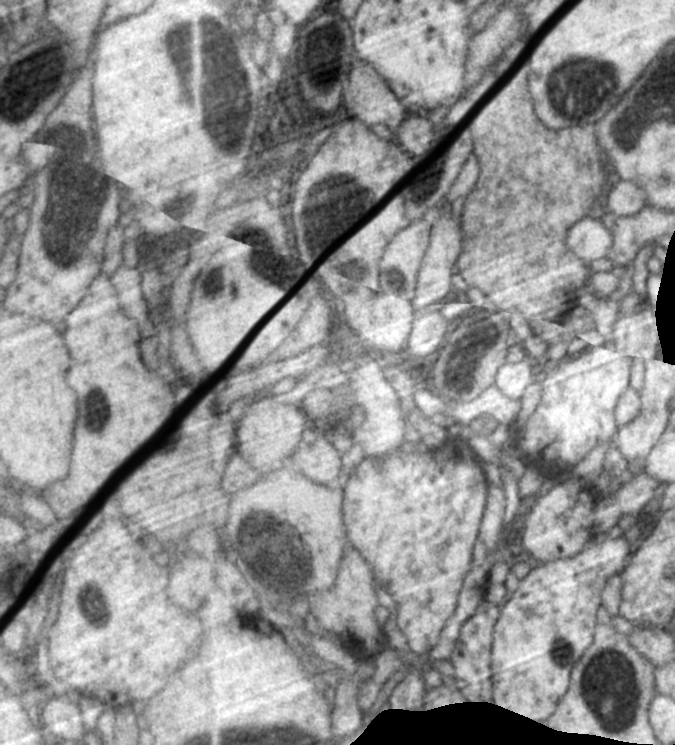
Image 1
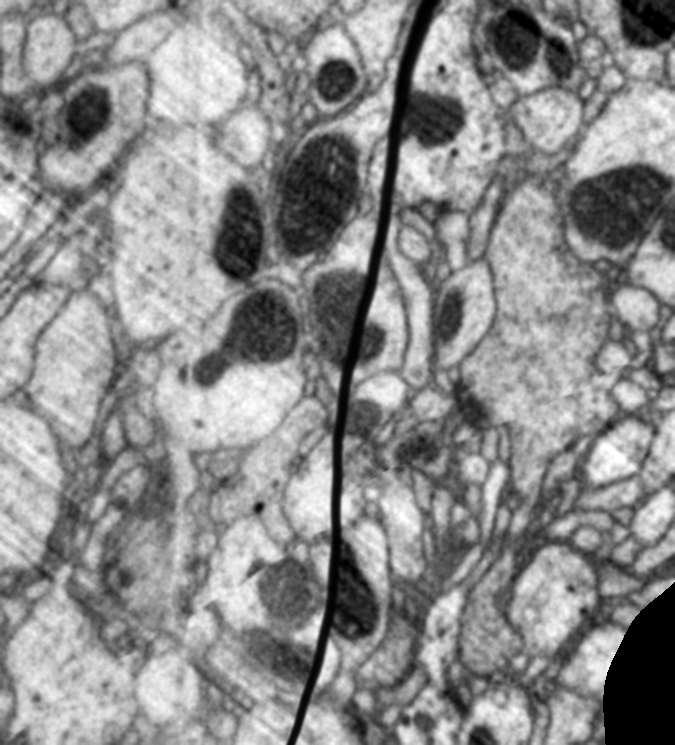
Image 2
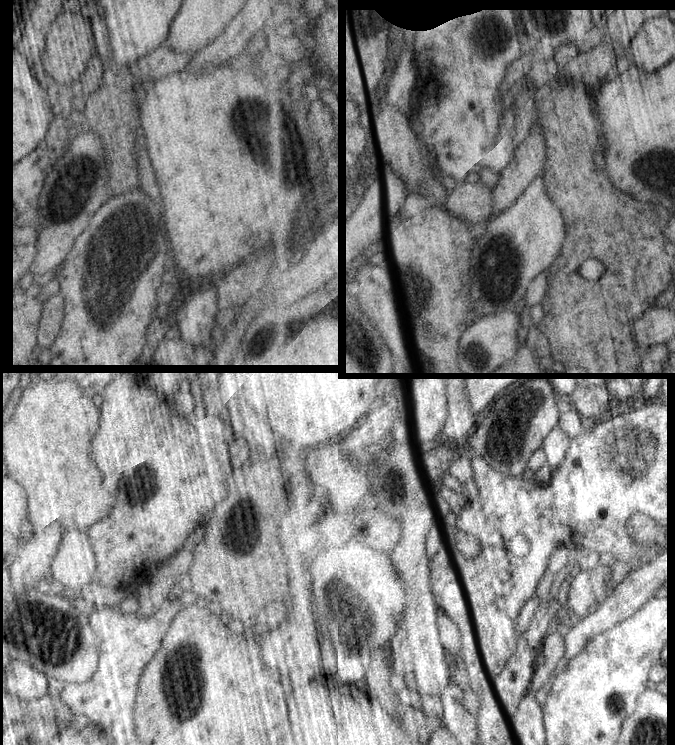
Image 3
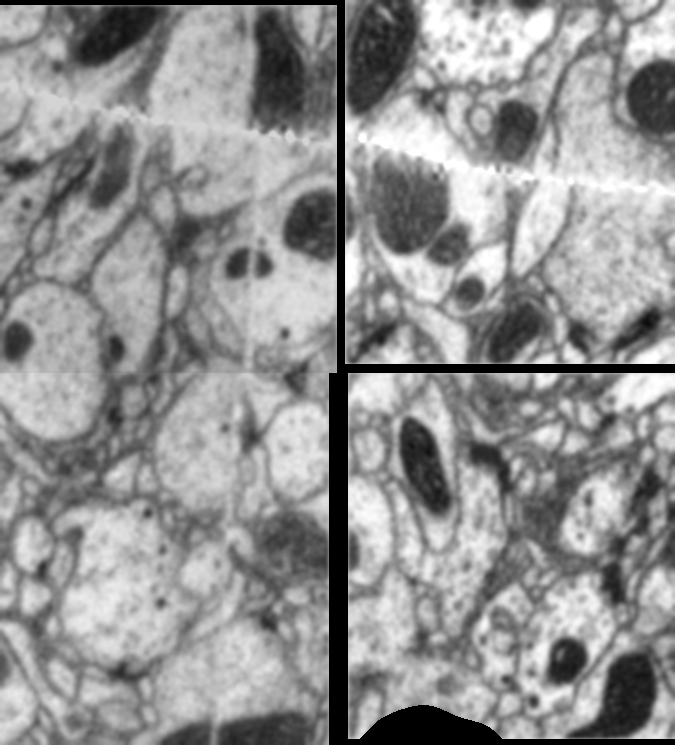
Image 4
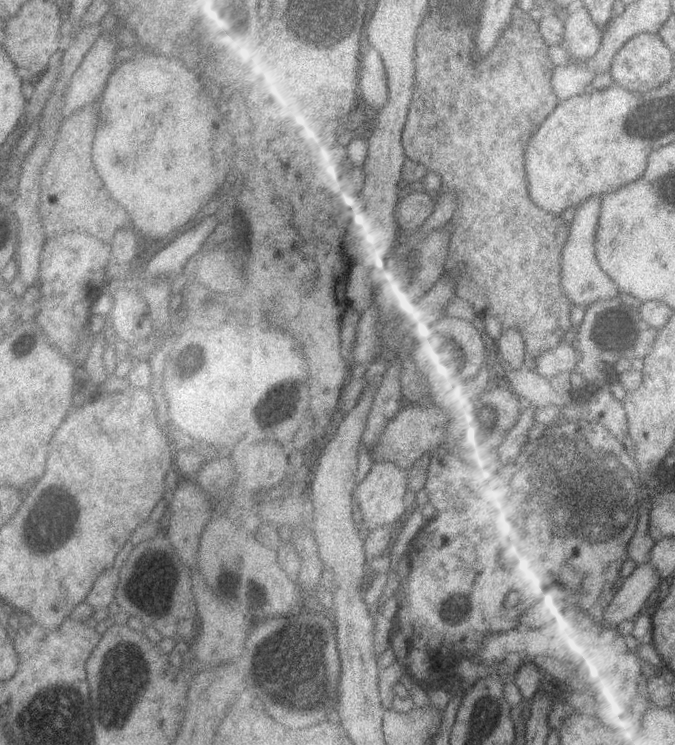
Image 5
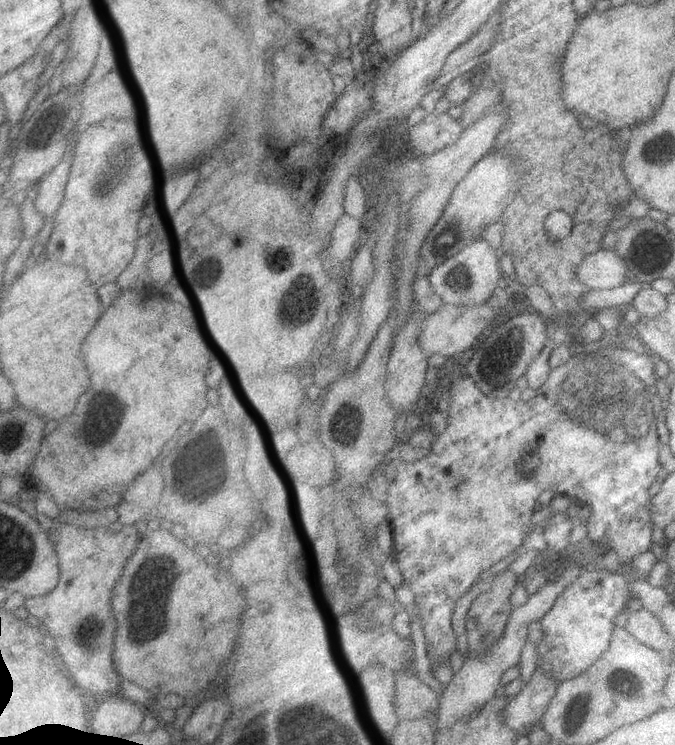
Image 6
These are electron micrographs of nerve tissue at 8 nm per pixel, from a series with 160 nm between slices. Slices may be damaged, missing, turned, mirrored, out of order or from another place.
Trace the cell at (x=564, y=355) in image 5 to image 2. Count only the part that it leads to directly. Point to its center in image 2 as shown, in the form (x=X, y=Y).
(x=615, y=360)

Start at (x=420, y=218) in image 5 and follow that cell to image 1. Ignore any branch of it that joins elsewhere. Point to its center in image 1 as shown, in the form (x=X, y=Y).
(x=417, y=136)

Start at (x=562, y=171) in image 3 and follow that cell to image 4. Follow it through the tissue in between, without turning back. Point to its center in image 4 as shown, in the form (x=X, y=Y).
(x=611, y=268)

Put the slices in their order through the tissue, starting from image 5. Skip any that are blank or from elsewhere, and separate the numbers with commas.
5, 6, 3, 1, 4, 2

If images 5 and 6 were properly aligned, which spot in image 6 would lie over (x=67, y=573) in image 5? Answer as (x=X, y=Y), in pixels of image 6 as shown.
(x=97, y=480)

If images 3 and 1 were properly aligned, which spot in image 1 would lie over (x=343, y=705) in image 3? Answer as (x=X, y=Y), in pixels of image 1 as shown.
(x=263, y=629)

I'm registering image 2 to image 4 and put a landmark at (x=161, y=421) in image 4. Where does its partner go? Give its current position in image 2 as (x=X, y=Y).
(x=105, y=533)

